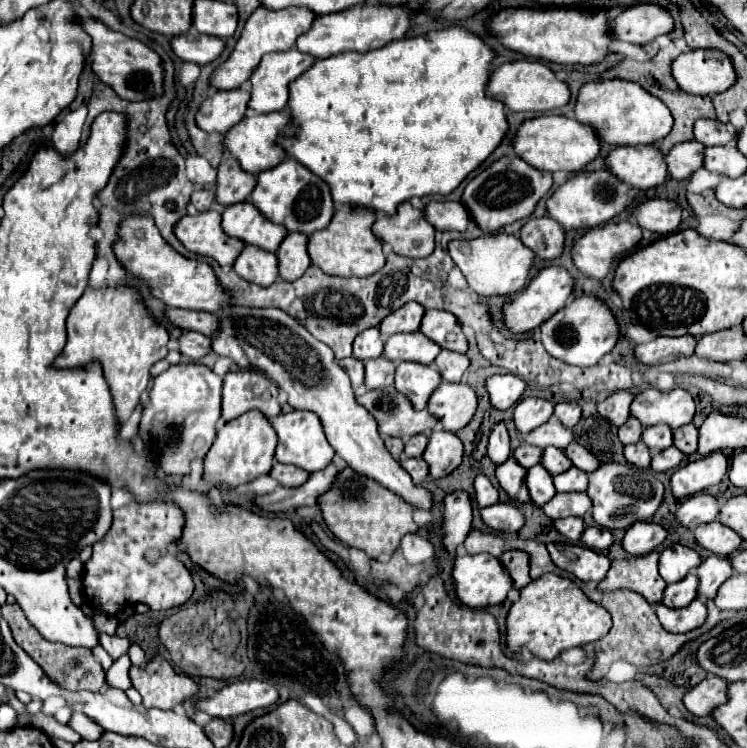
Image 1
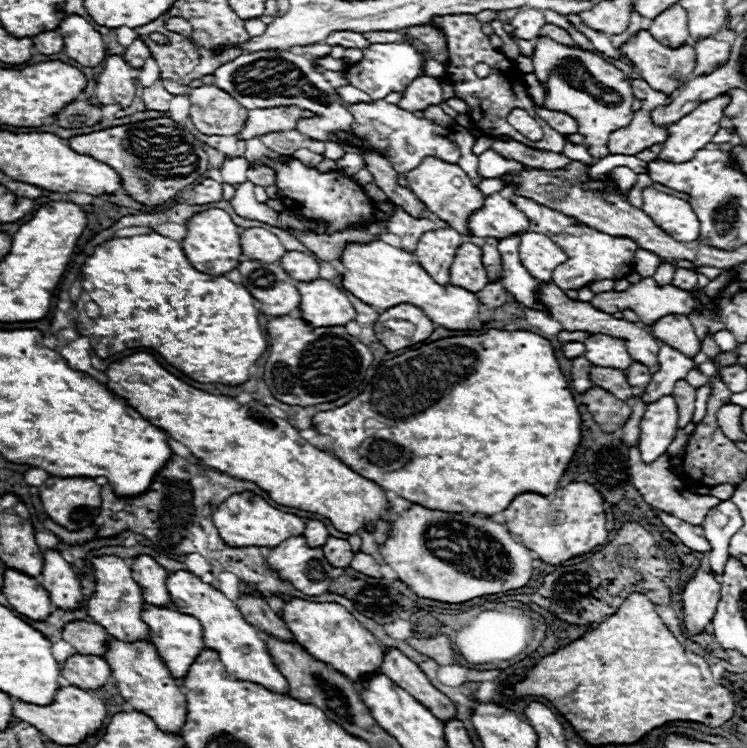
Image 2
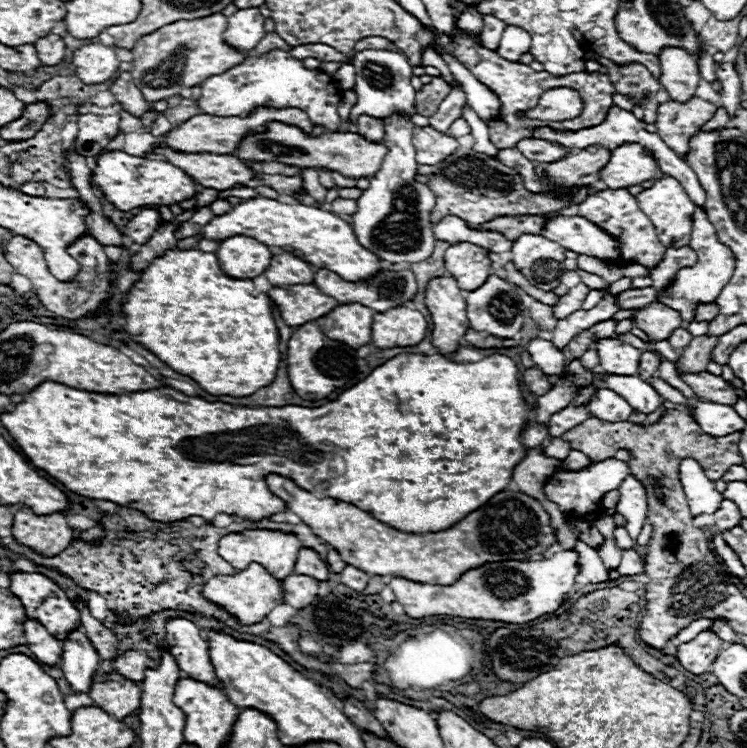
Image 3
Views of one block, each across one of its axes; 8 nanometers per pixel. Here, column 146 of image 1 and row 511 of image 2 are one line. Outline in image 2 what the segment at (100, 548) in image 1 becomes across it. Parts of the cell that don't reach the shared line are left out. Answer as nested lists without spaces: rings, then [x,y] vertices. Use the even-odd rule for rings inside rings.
[[[572,482],[566,488],[556,490],[552,498],[534,492],[520,494],[504,512],[490,518],[496,523],[506,524],[514,540],[534,550],[546,564],[560,564],[574,556],[588,554],[608,538],[604,500],[588,482]]]

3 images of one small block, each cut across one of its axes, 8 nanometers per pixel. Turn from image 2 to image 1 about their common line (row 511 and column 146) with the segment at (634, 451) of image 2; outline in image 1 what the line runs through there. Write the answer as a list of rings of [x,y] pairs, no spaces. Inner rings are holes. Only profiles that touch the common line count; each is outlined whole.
[[[160,654],[148,658],[144,666],[132,666],[130,680],[140,692],[144,708],[172,710],[198,694],[198,684],[176,672]]]

